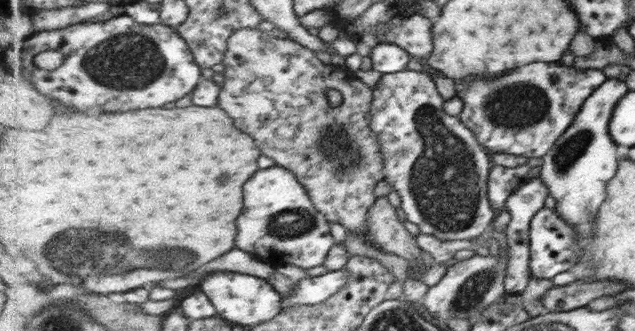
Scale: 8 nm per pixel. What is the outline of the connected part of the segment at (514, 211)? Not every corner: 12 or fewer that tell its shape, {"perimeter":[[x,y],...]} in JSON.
{"perimeter":[[524,181],[505,206],[511,214],[505,290],[526,290],[531,220],[551,196],[545,182]]}

